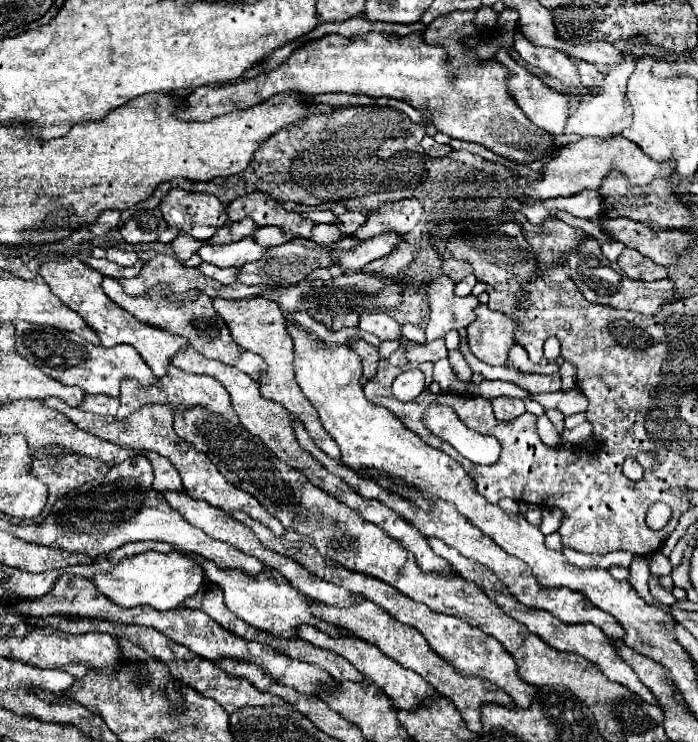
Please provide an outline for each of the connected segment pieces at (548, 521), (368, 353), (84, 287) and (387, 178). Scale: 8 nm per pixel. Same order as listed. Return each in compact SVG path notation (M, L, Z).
M543 508L543 522L541 522L541 532L543 534L553 534L559 530L561 520L563 520L563 512L557 508Z
M359 340L355 344L351 344L351 350L359 354L361 364L363 364L363 376L365 378L373 378L377 372L377 364L379 364L379 352L375 346Z
M77 258L67 260L49 260L39 266L39 276L51 286L51 292L65 302L71 310L81 314L81 318L97 332L103 346L117 346L117 344L129 344L133 346L141 358L147 362L147 366L153 370L157 378L167 376L167 368L171 366L171 360L177 352L187 350L187 340L181 336L171 336L169 332L163 332L159 328L151 328L149 324L137 322L129 312L119 308L101 288L103 276L93 270L91 266L79 262Z
M389 106L339 108L331 114L313 114L283 126L283 130L267 138L253 154L245 172L211 182L173 180L171 184L163 184L159 192L165 196L171 188L181 188L210 193L227 204L235 196L249 194L255 186L281 202L291 200L305 206L319 206L329 200L413 188L425 180L429 170L425 168L429 156L421 148L421 138L427 134L425 128L425 124L413 124L409 116Z

